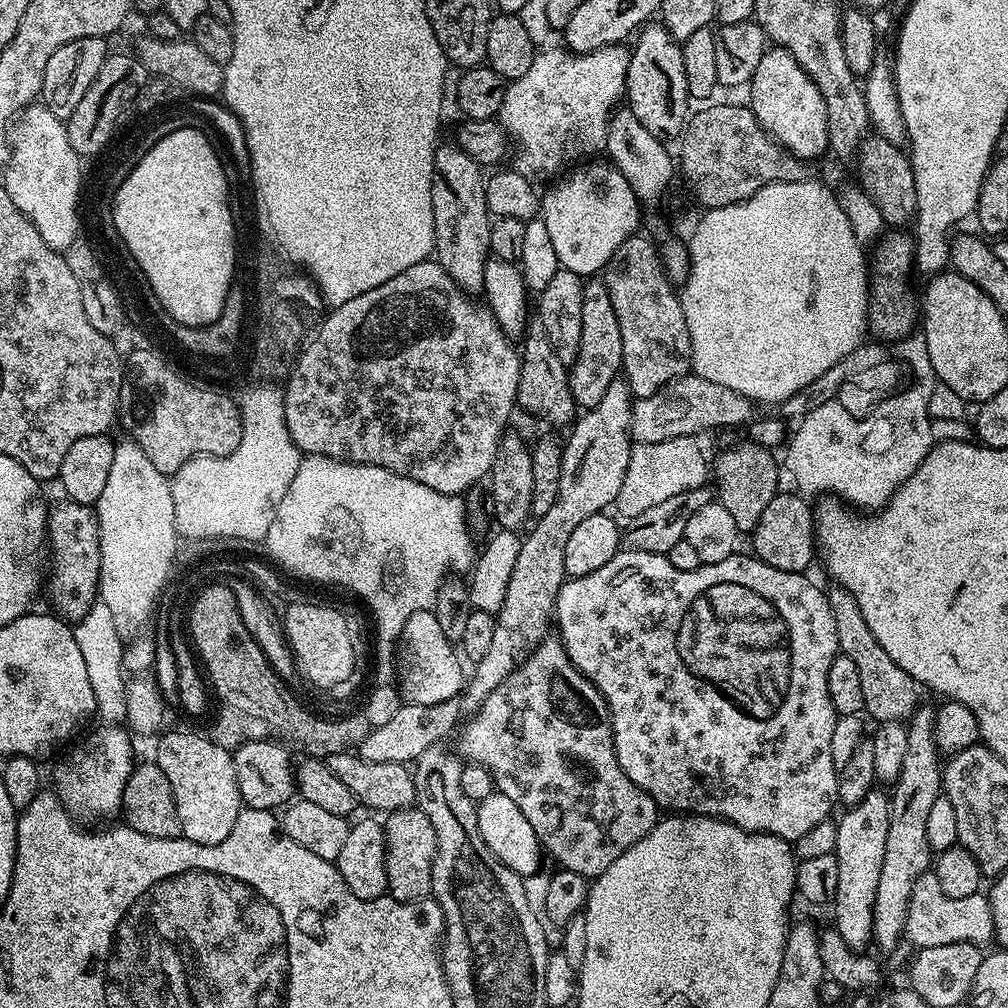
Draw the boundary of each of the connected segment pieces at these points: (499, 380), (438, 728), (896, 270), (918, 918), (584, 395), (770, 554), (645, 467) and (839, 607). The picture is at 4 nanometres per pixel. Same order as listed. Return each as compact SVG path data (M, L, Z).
M429 258L410 266L410 270L402 270L402 274L394 274L390 282L382 282L382 286L374 286L374 290L366 290L366 294L350 298L350 302L335 305L311 333L304 348L304 357L291 367L282 388L286 430L301 453L304 456L345 460L351 464L378 466L410 478L422 486L430 486L430 490L438 490L438 494L447 496L460 496L467 488L474 487L480 479L484 480L492 470L501 437L509 427L508 419L512 416L512 408L517 407L520 354L517 345L498 326L492 311L483 303L475 304L472 300L475 299L457 286L454 278L450 278L450 274L446 274L446 270L442 270L435 259Z
M459 699L438 702L434 706L401 703L399 710L390 717L390 722L385 722L366 734L365 740L359 744L358 755L366 762L411 765L422 754L426 754L426 750L437 747L452 731L452 735L457 731L461 723L460 712L462 713L462 704Z
M888 230L870 252L868 278L868 332L880 342L899 342L917 331L922 308L908 287L914 277L916 241L904 230Z
M926 871L912 884L904 935L907 943L912 943L913 949L916 950L930 946L946 946L950 942L970 942L977 946L985 946L984 944L988 943L991 945L996 931L987 895L975 892L970 894L970 898L950 898L942 894L942 886L938 886L935 871Z
M592 278L582 290L582 342L578 346L576 361L568 369L570 394L577 409L587 410L598 406L610 382L622 372L622 330L618 330L618 314L610 302L610 290L603 279Z
M777 491L776 496L770 498L770 506L762 510L762 518L758 518L758 526L750 534L751 551L759 560L766 562L766 566L774 566L774 570L807 573L812 564L812 556L814 560L818 552L814 508L811 503L808 505L804 501L807 499L803 495L795 491L784 491Z
M683 436L666 442L633 443L626 478L622 478L622 490L618 490L614 505L615 511L621 517L631 518L650 510L650 506L658 506L658 502L666 502L666 498L705 487L710 480L710 460L704 457L700 442L695 436Z
M839 586L829 587L826 592L828 605L834 614L834 630L838 630L838 646L840 652L846 658L854 662L858 670L858 679L862 681L862 702L864 712L876 719L880 724L898 724L912 719L916 713L918 701L916 692L918 685L886 650L882 650L882 645L878 643L878 638L870 631L870 626L866 626L866 618L862 618L862 610L858 610L858 602L854 602L846 589Z

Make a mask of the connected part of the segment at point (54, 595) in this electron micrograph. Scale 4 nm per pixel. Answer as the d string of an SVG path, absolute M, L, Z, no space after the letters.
M63 502L48 513L47 551L51 565L46 576L46 596L52 599L57 613L65 621L75 622L85 616L97 603L100 590L100 523L87 504Z

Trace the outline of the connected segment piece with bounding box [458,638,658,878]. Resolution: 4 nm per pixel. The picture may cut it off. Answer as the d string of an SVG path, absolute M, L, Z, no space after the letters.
M545 638L541 640L540 643L532 649L532 653L525 658L524 663L521 664L519 668L515 668L487 698L480 703L480 707L475 709L473 716L476 717L474 717L468 725L465 723L463 727L459 729L459 755L463 757L465 761L480 764L490 770L490 774L496 783L496 791L506 794L506 798L512 799L513 802L518 805L518 810L522 810L522 814L526 814L526 822L530 822L530 826L534 826L534 834L540 839L541 849L543 849L547 855L549 852L549 854L560 863L557 865L559 865L563 871L582 874L585 878L601 876L606 870L606 866L610 866L610 862L618 862L618 858L622 858L622 854L626 854L626 850L630 846L634 846L634 842L641 840L643 836L656 825L658 819L656 804L641 788L634 786L634 782L630 782L630 778L626 778L622 766L618 766L618 758L614 754L614 746L612 745L612 715L608 712L608 703L604 701L598 689L572 665L564 649L564 643L558 638Z

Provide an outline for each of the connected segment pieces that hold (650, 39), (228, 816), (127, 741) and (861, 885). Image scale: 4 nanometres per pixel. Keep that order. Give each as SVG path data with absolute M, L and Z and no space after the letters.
M660 22L643 25L635 40L636 45L631 45L628 58L627 107L631 108L638 122L642 122L646 130L650 130L650 134L661 138L679 137L690 116L690 97L680 44Z
M167 732L155 741L154 762L162 774L166 774L170 790L174 790L180 836L195 844L214 846L222 842L230 830L234 830L234 822L238 822L242 807L232 752L216 744L215 739L207 740L196 732Z
M100 726L104 728L100 728L97 732L92 732L88 737L85 738L84 741L81 742L80 745L77 746L76 749L73 750L72 753L69 754L68 757L65 758L64 761L61 762L60 765L57 766L56 769L52 772L52 780L56 785L54 785L54 791L56 793L56 797L64 803L64 807L68 809L68 812L74 817L77 821L80 822L88 822L84 820L104 820L107 816L112 816L121 811L122 805L124 803L124 787L126 786L126 782L130 778L130 774L132 773L132 769L134 767L134 759L132 760L132 740L133 737L129 735L127 731L123 732L123 727L120 726Z
M873 790L854 807L847 809L841 820L835 821L838 842L834 853L838 862L838 890L830 911L836 915L834 930L842 934L842 942L855 950L864 950L872 944L874 924L874 898L878 878L882 878L882 858L886 858L886 830L890 800L879 790Z

